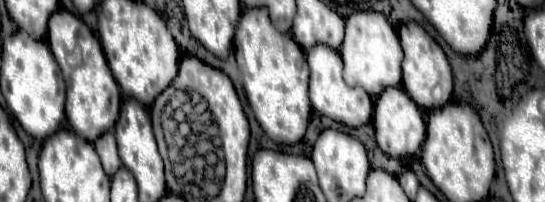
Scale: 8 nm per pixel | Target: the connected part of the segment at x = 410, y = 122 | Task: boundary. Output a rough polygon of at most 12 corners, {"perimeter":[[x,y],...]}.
{"perimeter":[[403,87],[385,89],[373,113],[379,147],[415,155],[425,139],[421,107]]}

